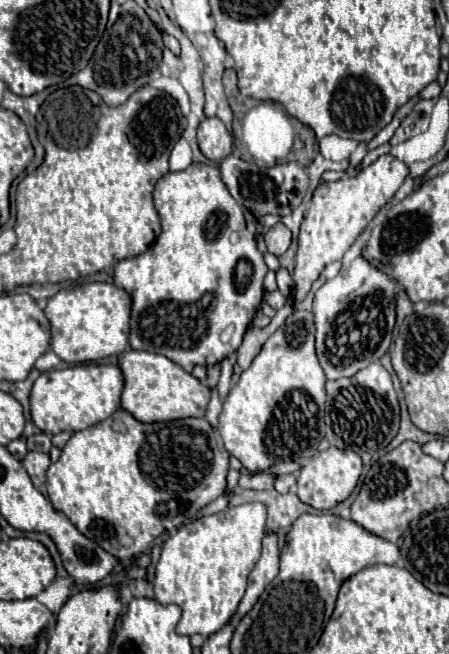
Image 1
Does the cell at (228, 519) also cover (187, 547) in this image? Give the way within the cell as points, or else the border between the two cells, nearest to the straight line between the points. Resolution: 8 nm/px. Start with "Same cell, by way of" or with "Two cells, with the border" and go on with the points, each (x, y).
Same cell, by way of (209, 536)

